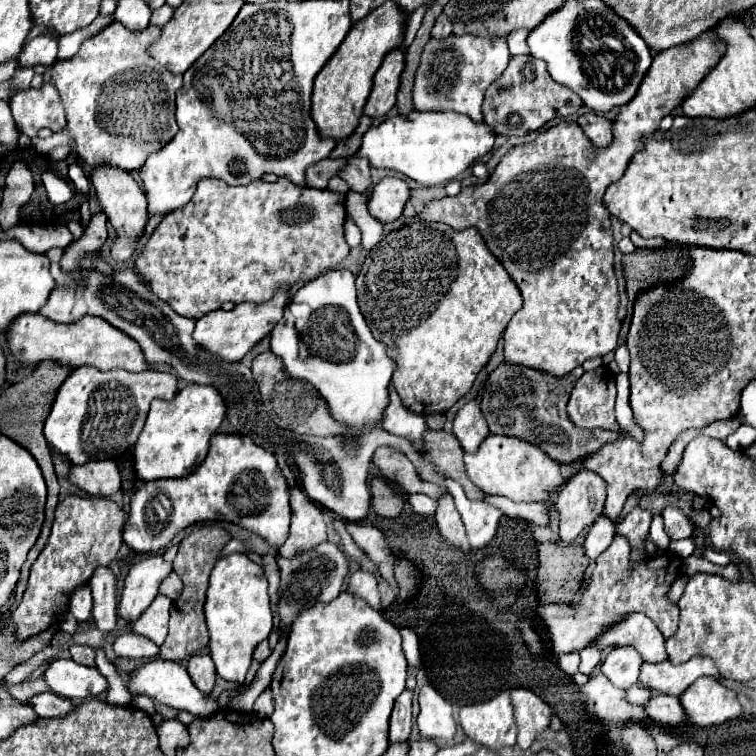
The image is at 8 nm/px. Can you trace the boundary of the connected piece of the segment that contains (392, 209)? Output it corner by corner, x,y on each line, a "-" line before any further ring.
385,177
373,187
367,199
367,209
379,223
391,223
401,217
407,201
409,185
399,177

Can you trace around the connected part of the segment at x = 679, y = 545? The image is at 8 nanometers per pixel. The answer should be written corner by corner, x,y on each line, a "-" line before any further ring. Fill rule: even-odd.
689,537
689,539
683,539
683,541
671,541
671,545
669,545
669,549
673,551
673,553
677,553
679,557
689,557
689,555
693,555
693,551
695,551
695,541

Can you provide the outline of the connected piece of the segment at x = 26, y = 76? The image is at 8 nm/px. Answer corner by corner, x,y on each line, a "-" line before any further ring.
22,68
15,73
15,91
23,91
30,88
35,71
32,68

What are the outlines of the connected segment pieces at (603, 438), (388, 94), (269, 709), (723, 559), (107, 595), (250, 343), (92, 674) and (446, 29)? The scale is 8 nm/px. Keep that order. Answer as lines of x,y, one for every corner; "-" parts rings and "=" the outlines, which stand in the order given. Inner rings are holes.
501,363
487,379
481,411
489,423
493,435
507,435
541,447
543,443
553,443
557,449
573,451
573,459
585,459
587,455
599,451
603,445
619,437
619,429
577,429
567,415
567,401
575,381
585,373
583,367
573,369
569,375
557,379
547,373
529,367
509,367
=
393,49
391,53
385,55
379,71
375,73
373,89
371,89
371,95
363,109
365,115
385,117
389,113
389,109
395,107
403,69
405,69
405,51
403,49
=
265,689
259,699
255,701
255,713
259,713
261,717
269,717
273,713
273,695
271,695
271,689
=
705,551
703,557
709,559
709,561
713,561
713,563
717,563
717,565
727,565
727,563
733,561
731,553
721,553
721,551
=
97,567
91,581
93,591
93,617
99,631
113,631
117,625
117,599
115,575
109,567
=
291,287
289,289
277,289
277,293
261,305
239,303
231,311
217,309
217,311
197,319
193,339
201,347
205,347
209,353
219,355
223,361
229,361
229,363
241,361
257,343
261,343
273,331
273,325
277,325
277,321
281,321
283,309
289,303
289,297
291,297
=
73,659
51,661
45,671
45,681
55,695
67,699
87,699
107,693
109,681
99,673
97,667
79,665
=
439,15
439,19
435,21
435,27
431,29
431,37
449,37
451,29
453,25
449,23
449,19
445,15

